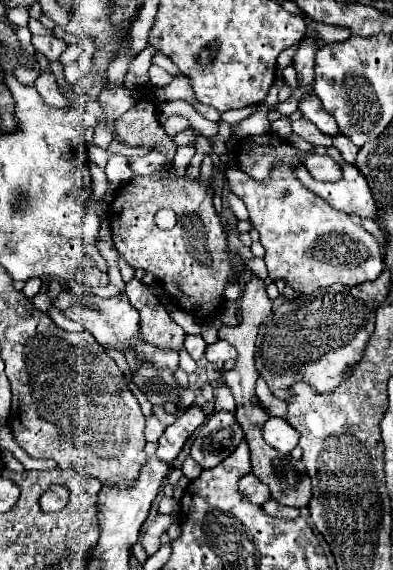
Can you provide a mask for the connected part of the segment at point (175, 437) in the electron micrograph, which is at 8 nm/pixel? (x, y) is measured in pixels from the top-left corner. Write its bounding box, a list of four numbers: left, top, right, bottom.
[156,405,204,465]

